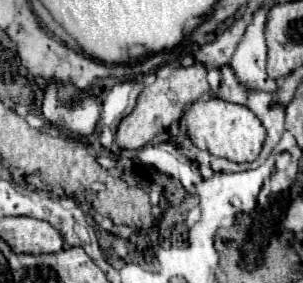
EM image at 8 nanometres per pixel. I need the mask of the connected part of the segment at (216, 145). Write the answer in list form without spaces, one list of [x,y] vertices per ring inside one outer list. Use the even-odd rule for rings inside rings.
[[[200,97],[198,101],[190,103],[184,111],[184,119],[188,123],[188,135],[196,147],[236,163],[254,161],[266,139],[264,125],[254,113],[250,113],[250,109],[246,109],[246,105],[234,105],[216,97]]]

